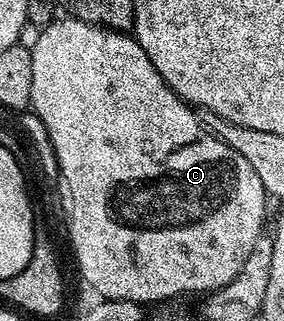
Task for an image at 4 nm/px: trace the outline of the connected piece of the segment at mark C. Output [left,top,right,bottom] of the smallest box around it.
[31,17,266,304]

